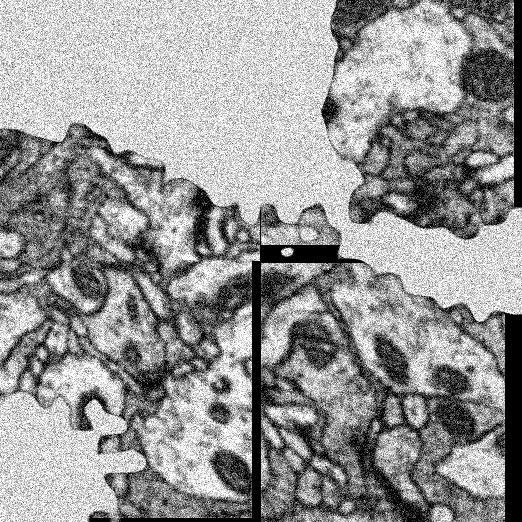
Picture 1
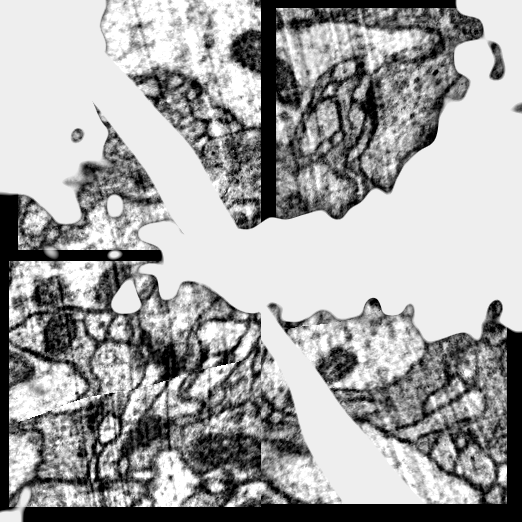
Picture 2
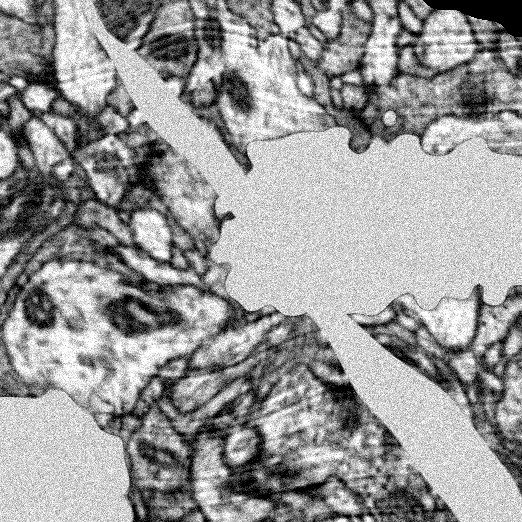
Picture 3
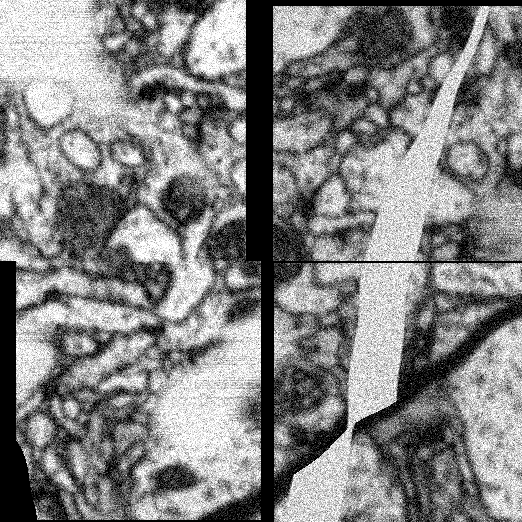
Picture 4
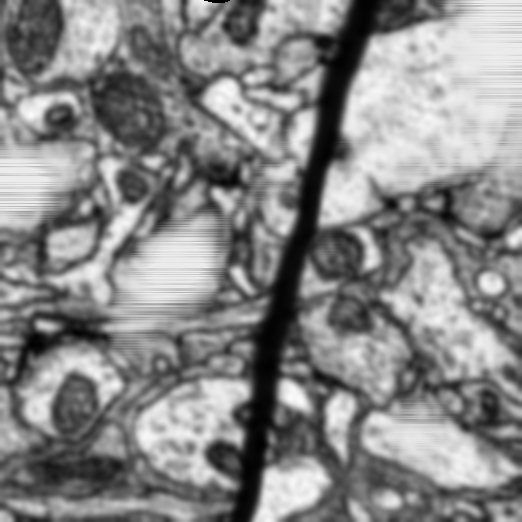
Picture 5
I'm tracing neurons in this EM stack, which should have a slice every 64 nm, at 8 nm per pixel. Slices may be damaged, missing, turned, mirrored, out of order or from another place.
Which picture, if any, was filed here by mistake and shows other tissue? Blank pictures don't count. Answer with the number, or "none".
4

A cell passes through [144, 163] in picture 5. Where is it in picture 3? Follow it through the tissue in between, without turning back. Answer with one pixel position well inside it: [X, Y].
[339, 500]

